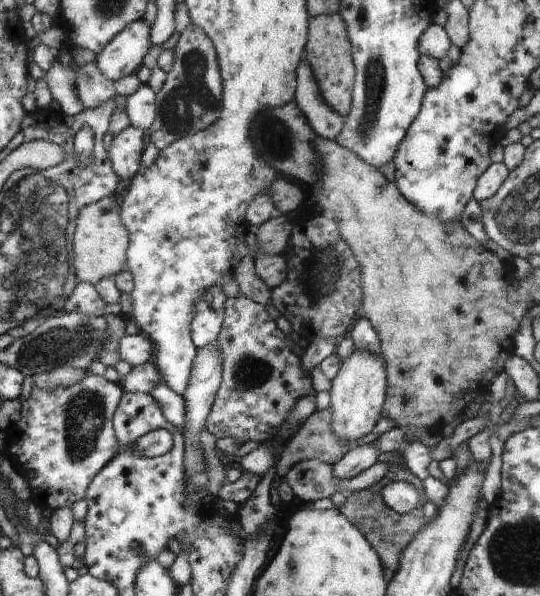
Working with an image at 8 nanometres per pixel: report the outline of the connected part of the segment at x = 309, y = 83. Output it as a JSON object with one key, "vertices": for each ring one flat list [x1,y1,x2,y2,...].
{"vertices":[[303,59,297,67,297,86,294,100,318,137,327,140,336,139,336,136,342,131,344,119,326,103,319,89,314,70,306,59]]}

